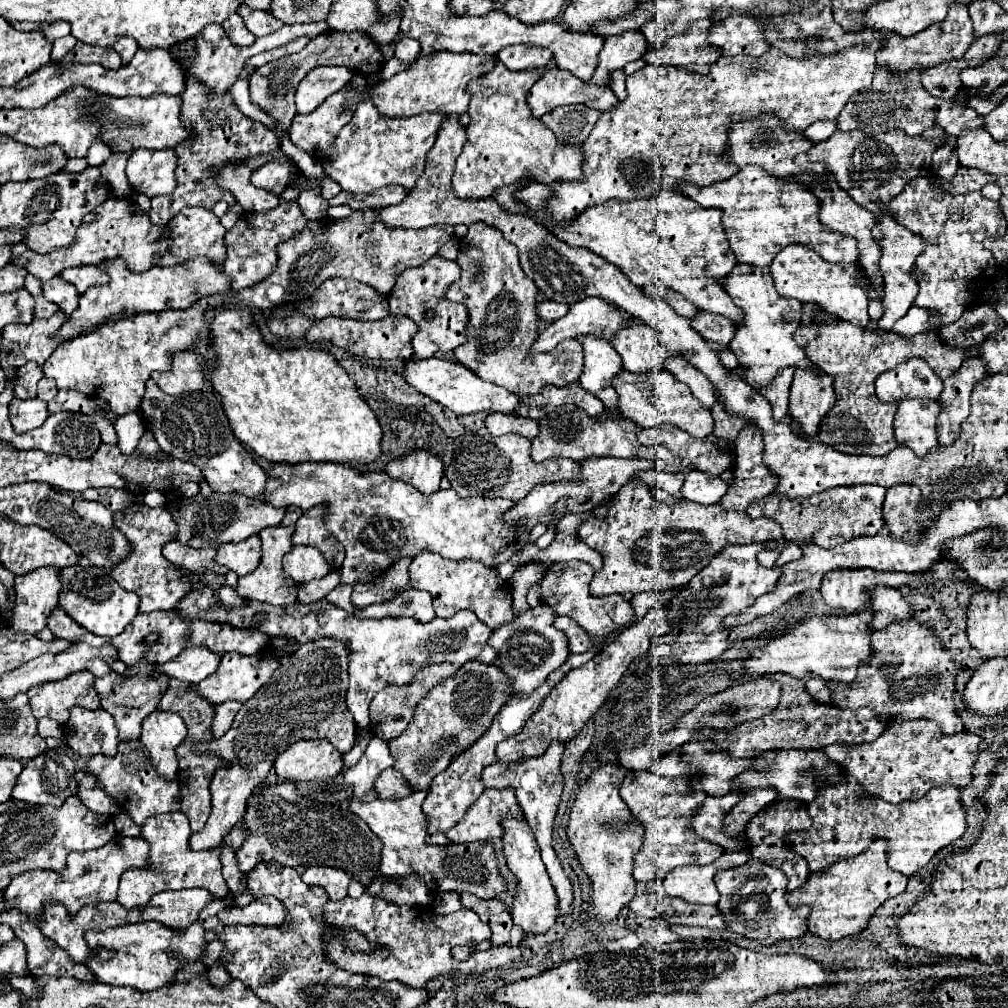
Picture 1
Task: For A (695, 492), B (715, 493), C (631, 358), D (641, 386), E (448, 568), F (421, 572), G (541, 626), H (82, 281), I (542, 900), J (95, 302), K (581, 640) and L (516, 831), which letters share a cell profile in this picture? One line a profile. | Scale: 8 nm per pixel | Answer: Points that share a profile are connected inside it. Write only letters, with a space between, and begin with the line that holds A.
A B
C
D
E F
G
H
I L
J
K

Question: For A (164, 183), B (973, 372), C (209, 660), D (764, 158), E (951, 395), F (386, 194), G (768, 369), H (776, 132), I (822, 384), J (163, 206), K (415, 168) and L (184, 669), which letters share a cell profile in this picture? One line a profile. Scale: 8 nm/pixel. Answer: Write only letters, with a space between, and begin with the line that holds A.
A
B E
C L
D H
F
G
I
J
K

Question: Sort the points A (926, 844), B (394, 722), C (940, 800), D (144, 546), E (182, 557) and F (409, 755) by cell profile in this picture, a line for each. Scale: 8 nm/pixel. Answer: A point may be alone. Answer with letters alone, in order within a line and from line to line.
A C
B
D
E
F

